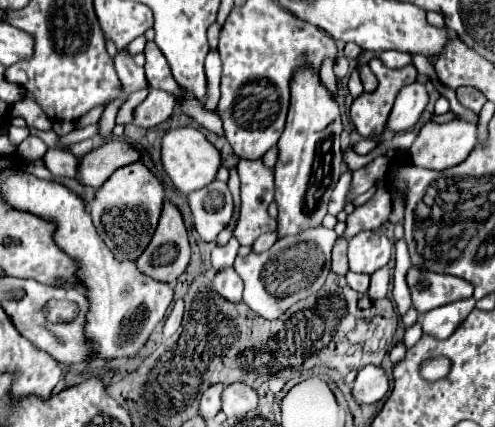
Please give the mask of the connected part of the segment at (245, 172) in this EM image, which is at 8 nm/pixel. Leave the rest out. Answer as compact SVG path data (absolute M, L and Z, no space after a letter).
M240 159L238 163L240 175L240 211L238 221L232 229L232 237L236 237L242 245L252 245L260 235L276 229L276 219L268 215L268 205L274 199L274 167L266 167L262 159Z

